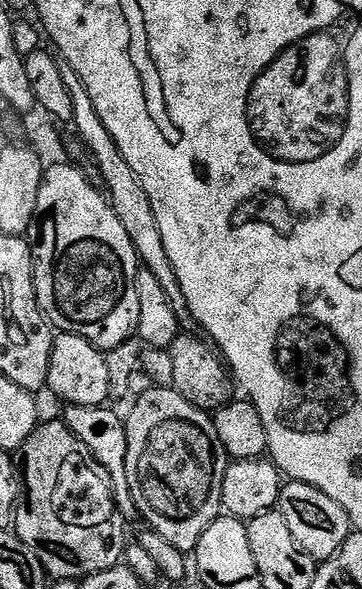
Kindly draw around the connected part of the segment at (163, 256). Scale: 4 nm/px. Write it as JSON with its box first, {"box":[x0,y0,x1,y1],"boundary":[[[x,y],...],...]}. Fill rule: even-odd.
{"box":[61,64,196,331],"boundary":[[[61,64],[61,79],[65,79],[69,99],[73,99],[73,119],[70,124],[79,132],[78,140],[90,153],[94,168],[96,170],[99,168],[99,173],[103,176],[102,188],[112,207],[115,208],[117,219],[121,219],[121,227],[129,231],[129,239],[133,243],[135,254],[139,257],[140,266],[153,271],[153,275],[157,275],[157,283],[161,283],[161,291],[165,291],[165,299],[169,299],[169,307],[173,307],[180,326],[187,331],[194,330],[196,328],[195,318],[191,316],[187,300],[181,291],[177,271],[173,271],[169,251],[165,251],[165,243],[161,239],[161,231],[157,227],[155,212],[145,187],[139,182],[139,177],[133,171],[133,167],[125,163],[125,155],[121,155],[113,135],[105,131],[105,123],[101,123],[101,115],[97,115],[97,107],[93,107],[93,99],[89,99],[89,91],[85,91],[85,83],[81,83],[77,71],[73,71],[73,67]]]}

